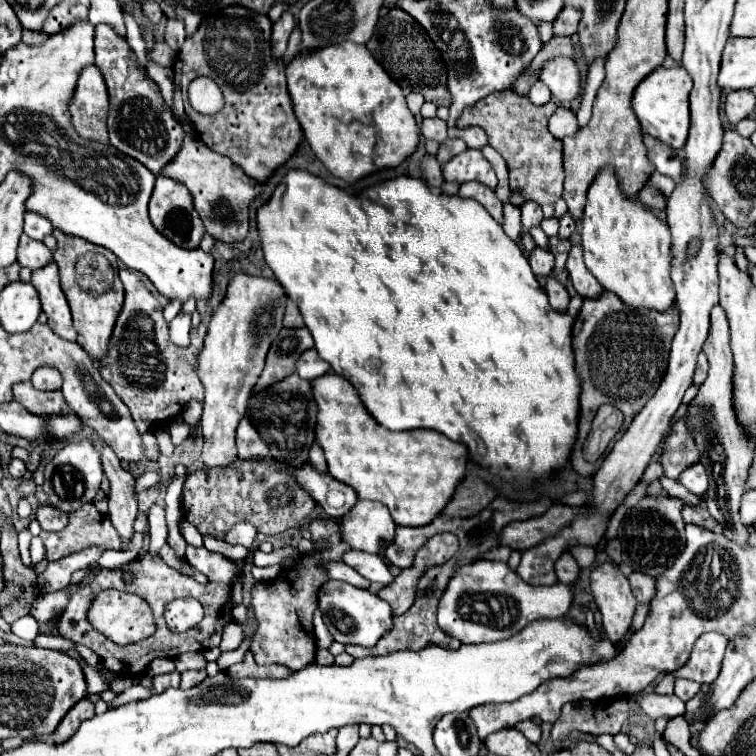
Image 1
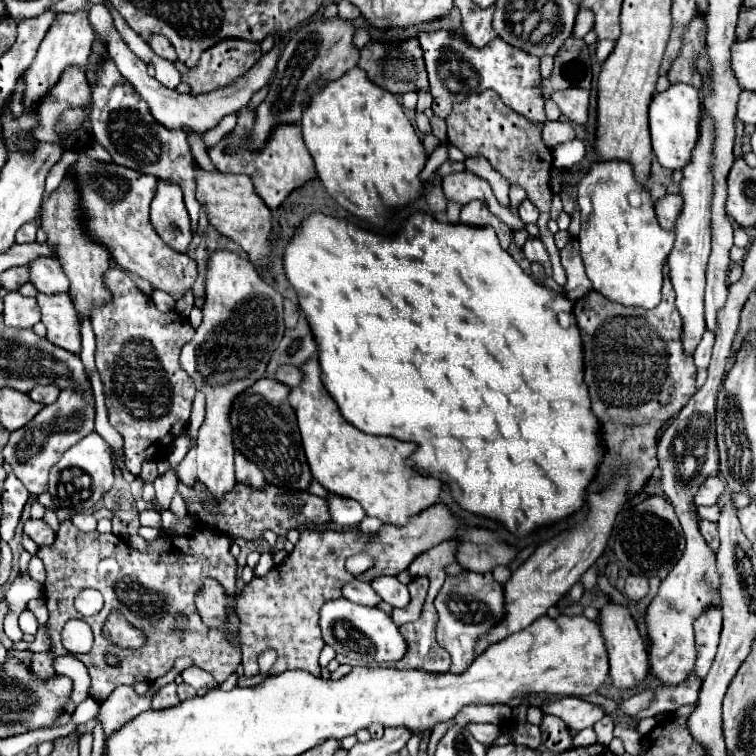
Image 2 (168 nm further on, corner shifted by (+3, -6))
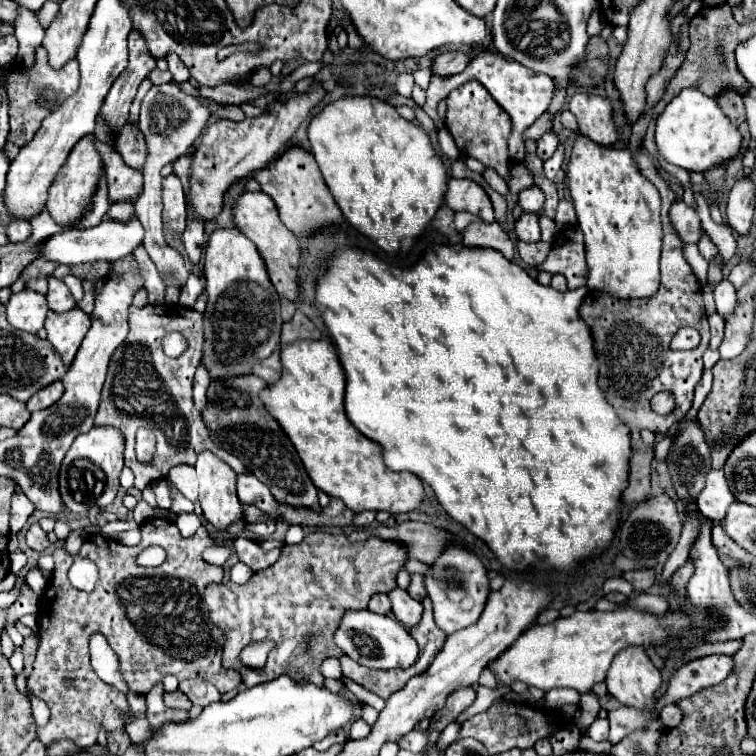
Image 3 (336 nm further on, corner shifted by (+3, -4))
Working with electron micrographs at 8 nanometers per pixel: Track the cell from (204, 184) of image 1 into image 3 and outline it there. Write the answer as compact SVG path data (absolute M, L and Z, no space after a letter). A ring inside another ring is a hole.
M244 191L232 207L232 217L234 217L234 227L258 247L258 253L264 259L266 271L268 271L270 281L276 287L278 295L294 301L296 299L296 279L298 279L296 267L298 267L298 259L300 259L300 245L298 245L298 237L294 233L290 233L286 229L286 225L280 221L274 201L262 191Z

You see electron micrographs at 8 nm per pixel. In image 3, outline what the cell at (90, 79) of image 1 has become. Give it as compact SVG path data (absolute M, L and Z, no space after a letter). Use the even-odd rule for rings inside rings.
M38 47L36 51L36 63L32 69L24 69L20 63L16 63L6 79L6 91L10 99L10 135L8 141L24 147L40 129L42 119L56 111L64 99L68 99L80 85L80 75L78 75L78 65L76 59L68 61L62 69L52 69L46 59L46 51Z

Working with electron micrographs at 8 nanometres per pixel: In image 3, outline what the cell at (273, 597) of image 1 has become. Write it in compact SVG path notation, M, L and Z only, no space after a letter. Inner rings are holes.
M314 531L304 537L298 545L284 545L280 559L262 571L256 571L252 579L244 585L236 585L232 581L220 585L208 585L204 591L204 601L208 605L210 621L224 633L224 649L222 663L226 667L238 669L246 687L254 687L262 681L272 681L280 675L290 675L294 679L312 681L314 685L322 685L324 677L320 673L320 663L324 657L340 657L342 651L336 649L332 635L340 623L340 617L346 609L366 609L368 601L374 593L388 593L396 587L396 573L404 569L408 561L408 553L400 549L400 545L392 545L392 541L380 541L380 537L370 537L368 541L350 543L346 533L324 533ZM260 639L272 639L276 647L268 655L268 663L262 669L246 667L240 661L240 651Z

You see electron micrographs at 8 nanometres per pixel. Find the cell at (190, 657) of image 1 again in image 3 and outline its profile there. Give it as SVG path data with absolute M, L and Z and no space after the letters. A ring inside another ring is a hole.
M202 677L180 681L180 691L184 691L190 697L190 701L200 707L212 701L220 701L220 691L210 681L204 681Z

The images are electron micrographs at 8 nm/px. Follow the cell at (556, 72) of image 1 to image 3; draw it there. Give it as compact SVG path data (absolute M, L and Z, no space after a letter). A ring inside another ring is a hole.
M574 93L568 99L568 109L578 121L578 131L600 145L616 143L616 127L608 99L594 93Z

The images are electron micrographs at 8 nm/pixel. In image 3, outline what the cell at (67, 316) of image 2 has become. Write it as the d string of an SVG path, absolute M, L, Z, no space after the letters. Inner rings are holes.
M70 309L68 313L52 313L48 311L46 317L46 331L48 331L48 341L54 345L54 349L62 355L64 363L70 365L74 361L74 355L90 329L90 317L76 309Z

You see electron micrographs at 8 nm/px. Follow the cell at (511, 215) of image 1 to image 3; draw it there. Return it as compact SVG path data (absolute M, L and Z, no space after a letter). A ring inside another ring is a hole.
M484 169L484 173L482 173L482 177L484 177L484 181L496 191L496 193L500 193L502 197L506 197L508 195L508 185L506 185L506 179L502 179L494 169Z

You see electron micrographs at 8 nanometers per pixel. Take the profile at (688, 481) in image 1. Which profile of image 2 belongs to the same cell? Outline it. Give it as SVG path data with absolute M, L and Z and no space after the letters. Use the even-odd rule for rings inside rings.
M716 475L716 477L708 477L706 483L700 487L700 491L696 493L696 499L694 503L696 505L714 505L718 501L720 495L726 493L726 485L722 483L722 479Z

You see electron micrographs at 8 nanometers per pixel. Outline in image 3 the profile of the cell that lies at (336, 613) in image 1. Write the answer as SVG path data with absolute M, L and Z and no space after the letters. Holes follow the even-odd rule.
M368 609L362 611L348 611L344 613L336 633L334 633L334 643L356 663L364 667L376 667L376 669L394 669L394 667L410 667L412 661L418 657L418 645L410 637L404 625L400 625L394 617L390 615L380 615L372 613Z

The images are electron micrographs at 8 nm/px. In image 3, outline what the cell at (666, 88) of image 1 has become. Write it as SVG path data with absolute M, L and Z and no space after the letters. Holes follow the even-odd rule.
M682 89L656 119L656 145L662 159L686 171L708 171L738 155L740 133L720 111L716 101L696 89Z

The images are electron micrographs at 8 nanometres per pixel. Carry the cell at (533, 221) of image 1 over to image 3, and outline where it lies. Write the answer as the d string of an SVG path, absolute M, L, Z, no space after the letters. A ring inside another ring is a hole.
M532 185L532 187L518 193L518 203L520 203L520 207L524 211L538 213L542 209L542 205L544 205L544 193L542 193L542 189L538 185Z

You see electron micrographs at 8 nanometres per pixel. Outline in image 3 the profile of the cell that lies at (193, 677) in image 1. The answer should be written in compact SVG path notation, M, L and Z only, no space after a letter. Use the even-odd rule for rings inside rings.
M178 689L178 691L172 691L172 693L164 693L164 703L166 703L168 707L186 709L186 711L192 707L192 703L188 701L188 697L184 697L184 693L180 693L180 689Z

